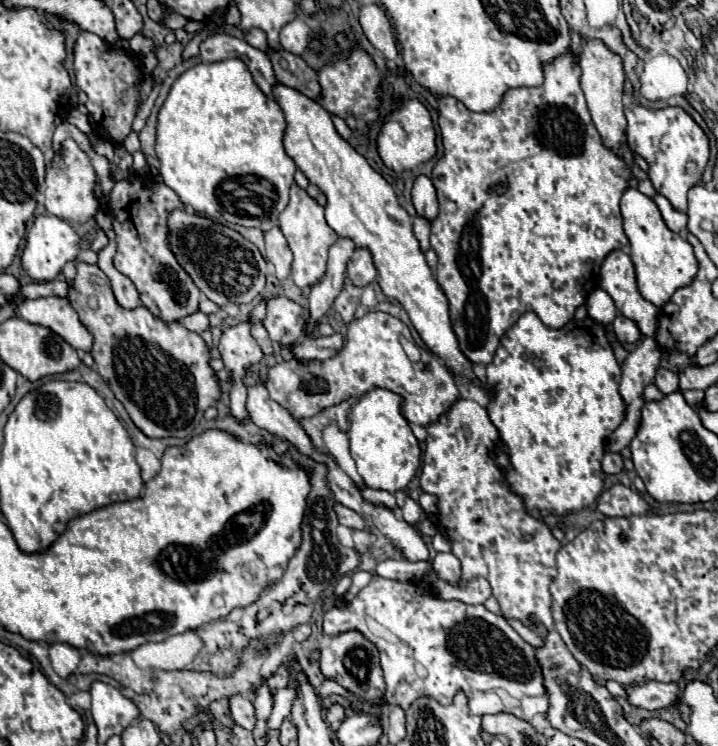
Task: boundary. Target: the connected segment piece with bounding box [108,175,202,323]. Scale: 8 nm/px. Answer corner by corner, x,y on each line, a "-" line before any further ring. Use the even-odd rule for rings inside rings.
130,175
120,179
114,183
108,197
108,211
116,235
114,267
132,279
142,305
164,323
182,323
184,317
194,315
202,295
192,279
180,279
182,265
168,245
168,217
176,209
184,211
180,197
152,177

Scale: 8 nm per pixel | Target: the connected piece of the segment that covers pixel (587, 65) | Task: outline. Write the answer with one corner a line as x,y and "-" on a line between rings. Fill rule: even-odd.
586,41
586,47
580,57
582,67
582,89
586,95
586,103
592,115
592,121
602,137
602,143
620,155
620,145
624,143
624,129
628,123
624,121
624,69
618,55
606,49
602,41

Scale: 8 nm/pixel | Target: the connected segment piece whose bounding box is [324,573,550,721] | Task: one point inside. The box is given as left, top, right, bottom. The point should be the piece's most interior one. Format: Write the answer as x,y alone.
428,646

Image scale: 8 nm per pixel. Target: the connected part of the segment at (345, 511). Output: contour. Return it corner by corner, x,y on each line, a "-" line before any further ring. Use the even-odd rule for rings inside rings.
336,505
334,509
336,509
336,513
338,513
340,525
350,527
350,529
362,529
362,531
366,531
366,521
364,521
364,517
360,517
356,511
352,511
352,509
344,507
344,505

